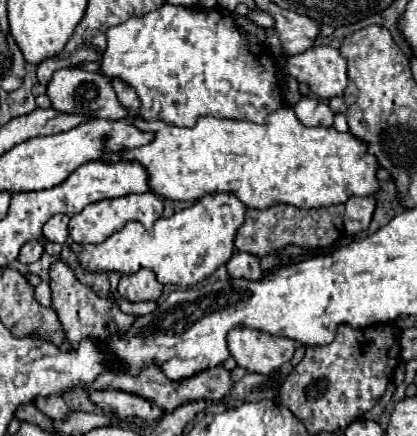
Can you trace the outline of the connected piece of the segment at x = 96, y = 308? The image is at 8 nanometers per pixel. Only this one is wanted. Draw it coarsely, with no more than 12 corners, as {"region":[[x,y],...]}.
{"region":[[66,264],[50,268],[52,308],[72,348],[104,344],[134,316],[98,298]]}

